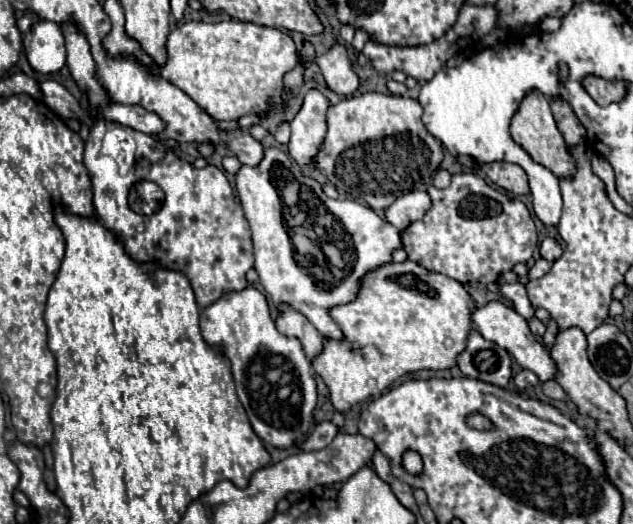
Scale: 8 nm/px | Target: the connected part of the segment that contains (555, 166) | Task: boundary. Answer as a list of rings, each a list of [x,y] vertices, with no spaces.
[[[531,91],[521,101],[519,111],[511,119],[511,137],[515,143],[519,143],[529,153],[529,157],[535,163],[547,167],[555,177],[559,177],[559,179],[563,179],[563,177],[571,179],[573,177],[575,157],[571,153],[571,147],[565,143],[561,131],[555,125],[555,119],[553,119],[553,113],[549,107],[549,99],[545,95],[541,95],[539,91]]]

